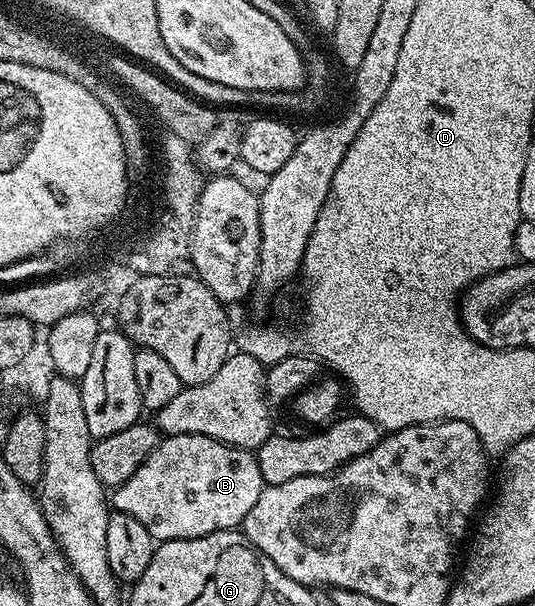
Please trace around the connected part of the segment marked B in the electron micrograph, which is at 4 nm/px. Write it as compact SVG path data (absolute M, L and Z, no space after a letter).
M168 434L125 484L114 487L113 506L118 513L141 520L149 536L159 542L200 538L218 530L242 527L264 485L252 451L209 436Z

